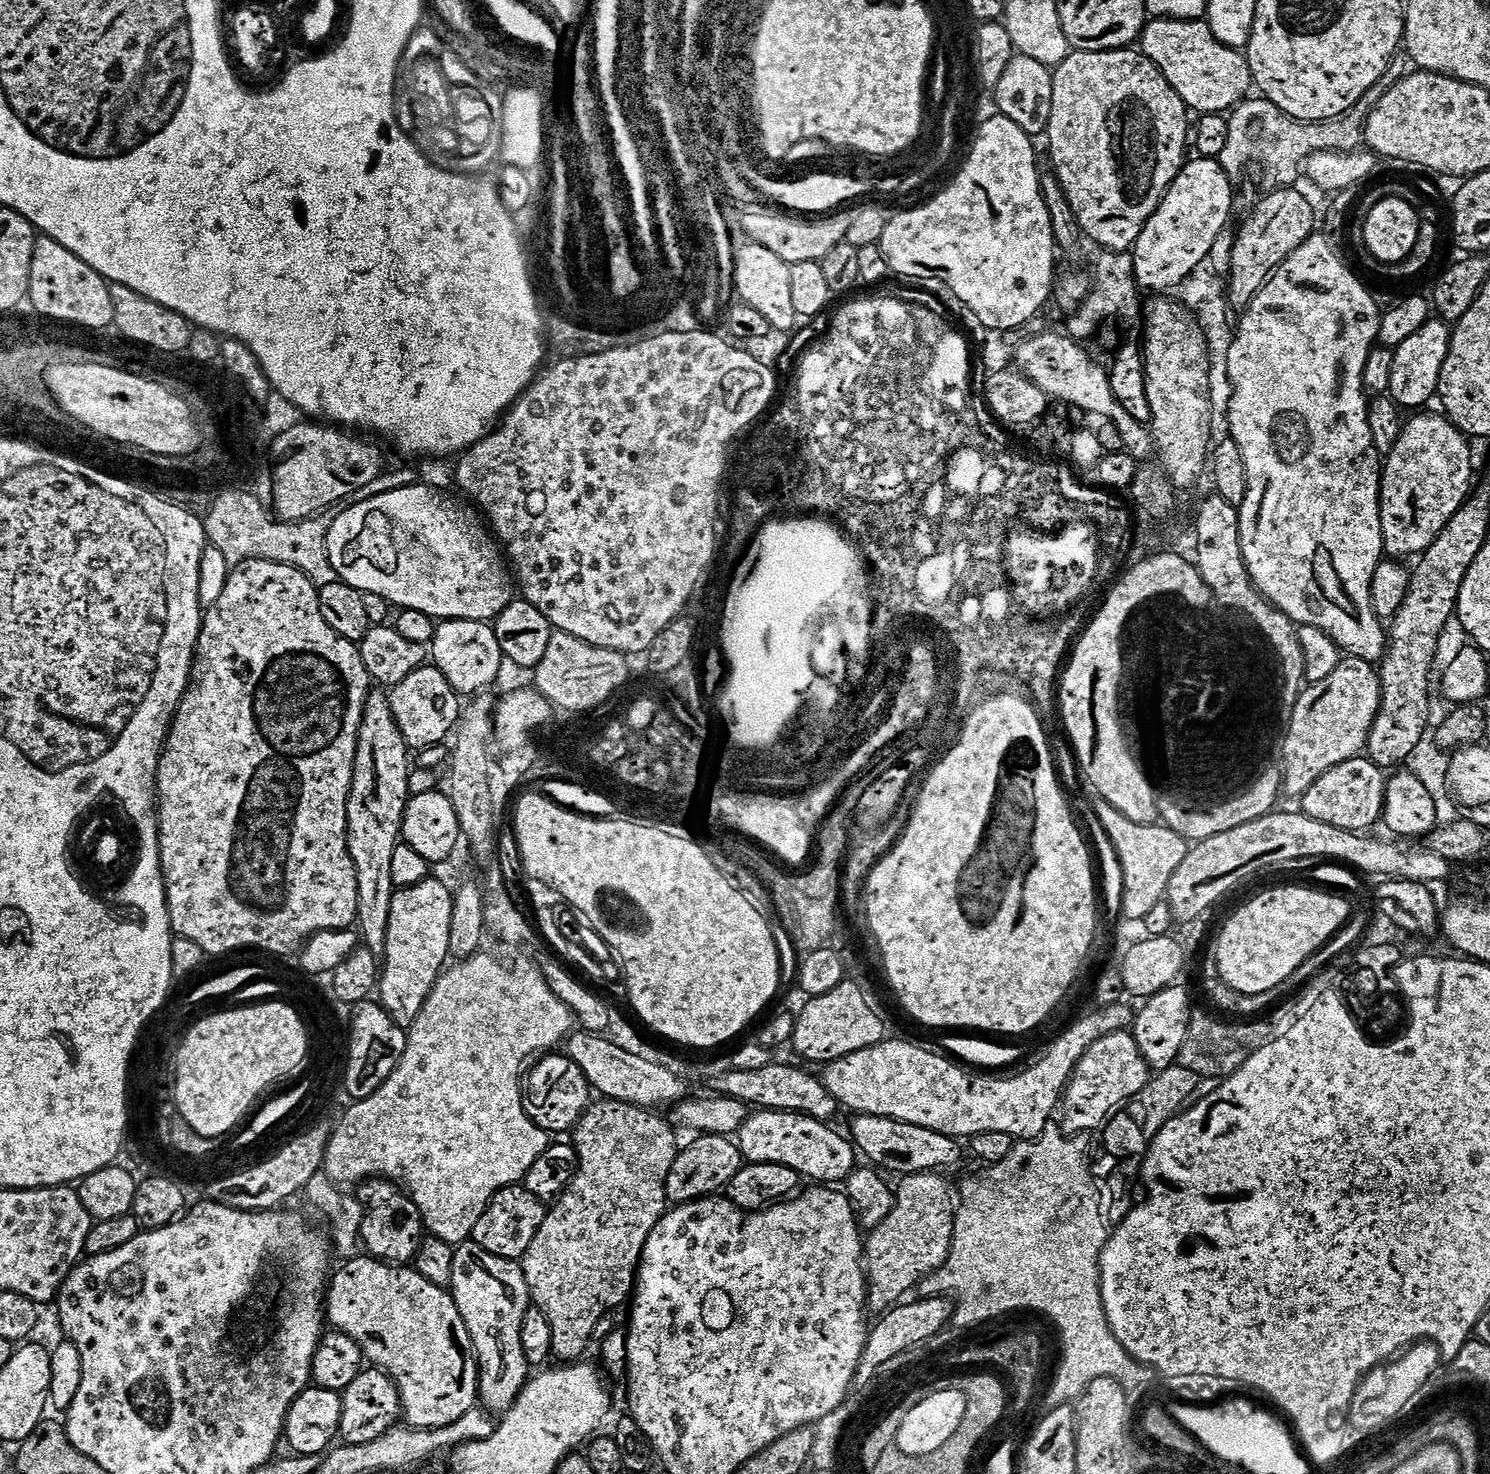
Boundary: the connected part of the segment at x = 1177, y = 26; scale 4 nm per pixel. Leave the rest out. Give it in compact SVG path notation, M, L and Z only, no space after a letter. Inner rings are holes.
M1149 19L1143 30L1142 51L1149 60L1154 62L1154 66L1158 66L1158 70L1164 75L1166 82L1170 82L1170 86L1193 113L1231 113L1251 93L1248 91L1253 91L1254 81L1247 55L1243 51L1218 42L1218 38L1214 38L1210 26L1204 20Z

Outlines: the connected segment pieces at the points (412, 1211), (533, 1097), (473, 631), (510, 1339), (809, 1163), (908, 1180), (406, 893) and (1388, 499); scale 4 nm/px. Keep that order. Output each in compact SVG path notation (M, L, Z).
M377 1178L359 1185L358 1199L364 1204L360 1238L367 1255L393 1266L411 1265L426 1235L424 1219L411 1196L399 1184Z
M550 1052L546 1055L543 1055L542 1057L539 1057L534 1063L534 1068L531 1070L531 1068L525 1073L525 1076L523 1077L521 1088L523 1090L523 1110L526 1115L535 1122L536 1125L540 1129L542 1129L544 1132L547 1132L549 1135L555 1136L555 1134L558 1134L560 1132L566 1132L568 1133L576 1126L576 1124L579 1123L581 1117L583 1116L585 1110L588 1108L588 1105L592 1102L592 1097L590 1097L590 1094L592 1095L592 1087L588 1083L588 1079L585 1078L585 1075L582 1074L582 1070L579 1069L578 1064L575 1063L573 1060L569 1059L567 1055L561 1054L558 1055L558 1052Z
M483 620L439 621L430 645L430 660L453 690L464 698L487 693L488 687L499 678L500 667L506 664L495 627Z
M471 1242L455 1245L450 1291L453 1302L458 1306L462 1322L466 1322L466 1330L470 1334L470 1342L476 1355L476 1365L480 1371L479 1403L489 1413L503 1414L512 1409L518 1394L530 1379L530 1366L522 1350L522 1318L528 1313L530 1297L523 1267L517 1261L503 1261L504 1276L496 1276L496 1267L498 1267L496 1256L482 1250L482 1246Z
M756 1110L749 1115L747 1122L738 1133L740 1155L749 1164L781 1164L790 1166L801 1177L810 1179L820 1186L836 1186L847 1181L848 1175L858 1166L858 1152L847 1135L839 1136L834 1129L823 1120L815 1120L802 1116L799 1112L770 1112Z
M916 1172L903 1177L900 1189L895 1189L890 1214L867 1233L863 1267L868 1278L868 1306L873 1313L883 1314L901 1303L911 1288L913 1291L920 1281L944 1267L952 1245L957 1206L954 1184L952 1188L944 1176L940 1172Z
M435 878L418 882L418 886L397 888L392 893L390 926L386 930L378 1002L402 1029L411 1028L418 1014L422 1014L426 998L432 993L432 987L449 963L453 897L453 889L448 889L442 881Z
M1421 411L1412 421L1405 423L1400 430L1398 442L1386 454L1380 473L1380 498L1378 515L1382 522L1384 551L1392 558L1404 556L1419 557L1434 542L1434 538L1454 518L1473 491L1472 485L1472 448L1469 437L1459 432L1449 422L1447 416Z

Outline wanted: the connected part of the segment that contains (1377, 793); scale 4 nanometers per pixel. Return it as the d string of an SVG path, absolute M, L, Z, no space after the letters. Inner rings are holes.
M1347 760L1326 770L1326 774L1322 774L1322 778L1306 790L1302 797L1302 811L1318 822L1326 822L1326 826L1338 826L1342 830L1364 834L1381 823L1387 789L1385 769L1378 767L1373 760Z

